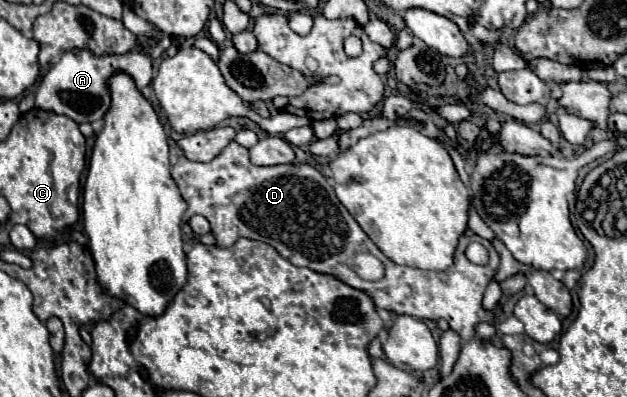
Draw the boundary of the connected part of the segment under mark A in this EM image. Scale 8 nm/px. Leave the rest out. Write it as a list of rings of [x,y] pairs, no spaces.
[[[77,49],[77,55],[67,51],[41,79],[39,89],[35,93],[35,107],[61,113],[61,115],[65,113],[75,123],[101,121],[111,107],[111,95],[109,95],[107,81],[109,81],[109,75],[115,75],[117,71],[125,71],[127,75],[133,75],[137,89],[143,89],[153,79],[153,59],[143,55],[141,51],[135,51],[135,53],[129,51],[119,57],[117,55],[93,55],[89,49]]]

